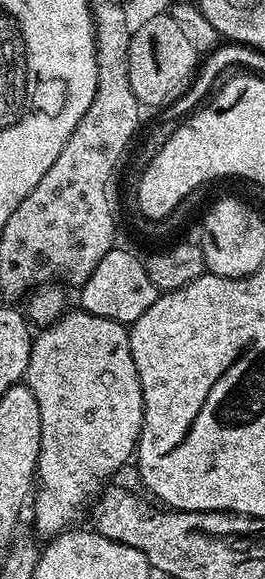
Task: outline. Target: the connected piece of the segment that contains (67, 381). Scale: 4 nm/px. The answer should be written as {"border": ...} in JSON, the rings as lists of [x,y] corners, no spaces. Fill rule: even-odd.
{"border":[[[84,310],[66,311],[54,324],[42,327],[34,335],[31,346],[31,358],[27,362],[24,383],[29,385],[31,394],[35,394],[35,402],[39,402],[39,418],[43,422],[41,431],[41,449],[39,450],[39,462],[37,463],[37,478],[35,481],[35,495],[31,500],[31,512],[33,508],[33,524],[37,527],[38,537],[52,538],[60,532],[72,529],[73,524],[81,515],[90,511],[91,505],[101,495],[102,486],[108,485],[109,480],[125,463],[134,459],[137,451],[137,440],[141,436],[143,426],[143,390],[139,386],[139,374],[135,370],[135,358],[131,358],[131,342],[129,341],[129,328],[126,325],[115,322],[111,318],[99,318],[95,314]]]}

